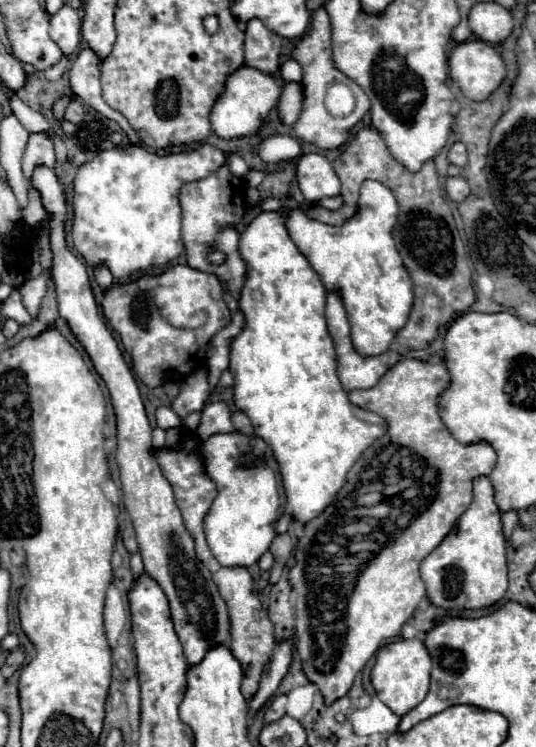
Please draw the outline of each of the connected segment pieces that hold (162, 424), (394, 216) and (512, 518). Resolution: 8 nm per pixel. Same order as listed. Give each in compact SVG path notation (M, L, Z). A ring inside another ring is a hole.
M158 407L156 409L156 421L160 429L172 429L178 427L178 417L170 407Z
M366 181L360 189L358 213L340 227L306 217L300 211L286 213L286 229L300 253L310 261L330 291L340 291L348 313L354 349L362 355L388 351L396 333L406 325L414 291L410 275L394 245L392 229L398 221L398 201L380 181Z
M504 513L504 515L502 515L502 523L504 523L504 535L506 535L506 539L510 541L514 529L518 527L518 515L516 515L516 513Z

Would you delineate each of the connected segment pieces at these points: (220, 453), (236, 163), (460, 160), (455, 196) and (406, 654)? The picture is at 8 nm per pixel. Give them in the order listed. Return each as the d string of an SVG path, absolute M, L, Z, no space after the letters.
M242 433L212 435L202 445L206 473L218 487L218 497L214 499L204 519L204 533L212 549L212 555L222 567L250 567L258 563L258 559L270 549L270 543L276 535L280 497L274 471L268 467L264 459L260 467L238 467L238 459L244 453L264 457L264 451L266 443L262 439L250 439Z
M230 155L230 163L228 163L228 167L230 167L230 171L234 173L234 175L246 175L248 171L250 171L250 167L246 165L246 161L242 159L242 157L238 157L238 155Z
M454 143L450 147L450 153L448 153L448 161L456 167L464 167L466 161L468 161L468 153L466 153L466 145L464 143Z
M448 177L446 179L446 195L454 203L462 203L470 193L468 183L462 177Z
M402 639L384 645L378 655L376 663L372 667L370 679L376 689L378 699L388 705L396 715L406 715L410 709L414 709L428 693L428 683L430 683L430 669L432 669L432 659L426 651L426 645L422 639Z

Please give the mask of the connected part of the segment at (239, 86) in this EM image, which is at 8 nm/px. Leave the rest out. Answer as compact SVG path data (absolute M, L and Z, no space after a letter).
M246 65L240 67L236 73L228 77L224 93L218 97L216 105L212 107L212 113L210 113L212 131L220 139L240 139L240 137L254 135L260 129L260 125L268 119L270 111L276 107L280 91L282 89L278 87L276 77L264 75L258 69L250 69Z

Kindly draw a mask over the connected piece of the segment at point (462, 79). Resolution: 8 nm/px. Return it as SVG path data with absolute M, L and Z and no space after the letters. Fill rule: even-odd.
M484 41L458 43L448 63L452 81L472 101L486 101L506 77L502 57Z

